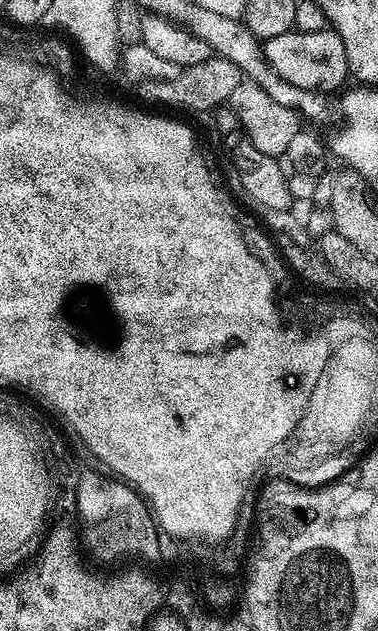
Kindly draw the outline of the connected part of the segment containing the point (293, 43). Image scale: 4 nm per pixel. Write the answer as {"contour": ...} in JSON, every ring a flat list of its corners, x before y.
{"contour":[[332,29,325,31,292,30,280,33,280,37,265,40,264,56,277,75,292,85,309,91,334,93,350,75,348,57,344,53,344,41]]}

